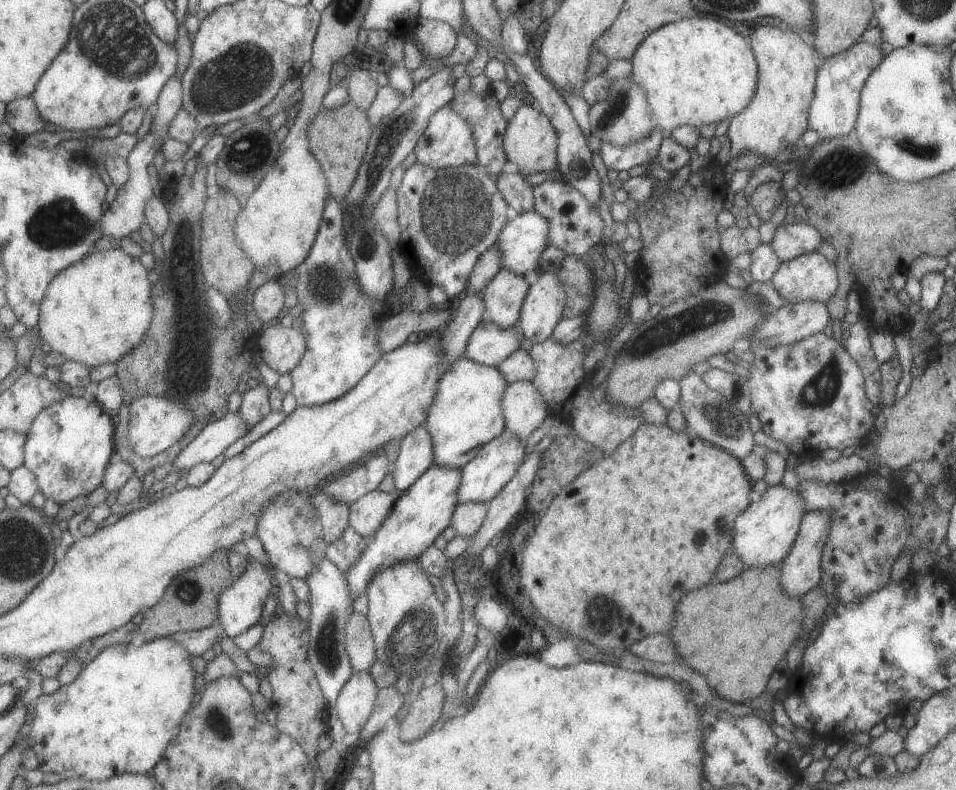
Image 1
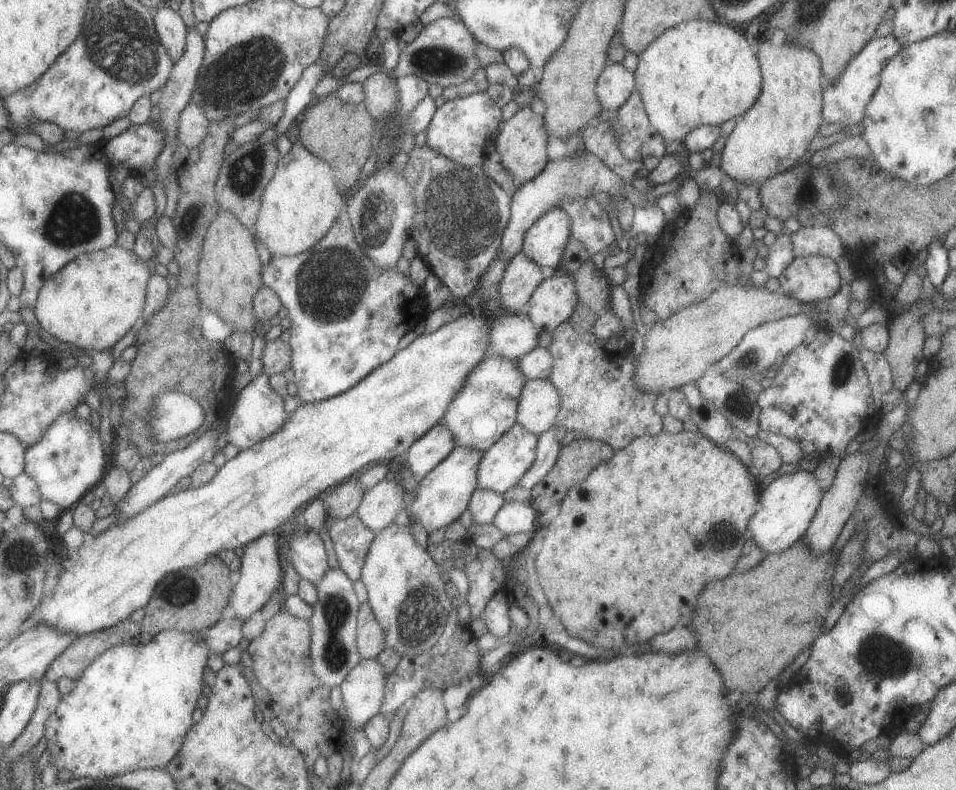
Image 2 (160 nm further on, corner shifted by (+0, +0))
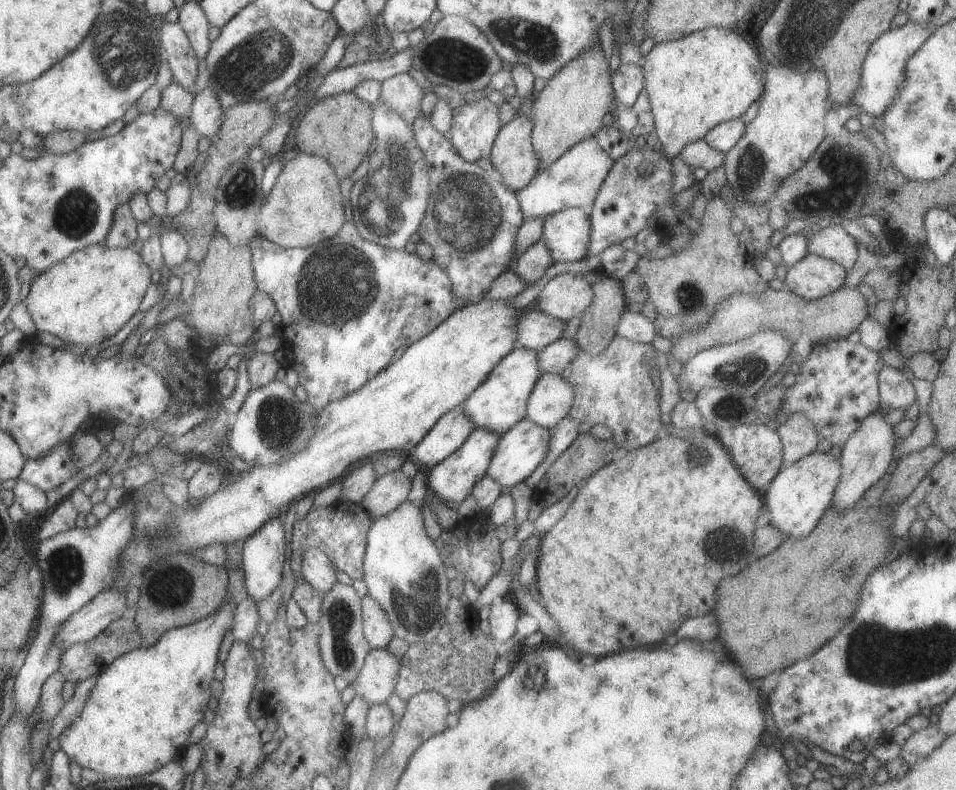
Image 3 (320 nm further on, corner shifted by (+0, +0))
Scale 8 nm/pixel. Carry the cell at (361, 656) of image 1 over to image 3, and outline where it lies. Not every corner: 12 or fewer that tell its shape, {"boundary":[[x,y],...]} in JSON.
{"boundary":[[362,597],[362,629],[371,649],[394,636],[385,611]]}

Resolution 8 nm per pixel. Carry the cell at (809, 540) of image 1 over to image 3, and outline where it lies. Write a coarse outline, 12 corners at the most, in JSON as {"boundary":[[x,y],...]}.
{"boundary":[[877,409],[847,437],[832,504],[840,511],[894,461],[897,436]]}

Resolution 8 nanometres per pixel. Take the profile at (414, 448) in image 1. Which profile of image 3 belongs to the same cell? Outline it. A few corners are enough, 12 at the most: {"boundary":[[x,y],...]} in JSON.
{"boundary":[[455,407],[414,446],[419,469],[441,462],[472,433]]}

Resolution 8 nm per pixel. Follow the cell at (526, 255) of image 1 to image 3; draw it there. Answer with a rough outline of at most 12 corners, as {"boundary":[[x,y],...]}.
{"boundary":[[569,207],[544,220],[553,263],[585,258],[587,211]]}

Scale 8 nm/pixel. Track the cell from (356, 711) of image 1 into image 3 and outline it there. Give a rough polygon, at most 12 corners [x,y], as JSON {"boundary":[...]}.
{"boundary":[[387,647],[369,649],[354,694],[385,703],[400,669]]}

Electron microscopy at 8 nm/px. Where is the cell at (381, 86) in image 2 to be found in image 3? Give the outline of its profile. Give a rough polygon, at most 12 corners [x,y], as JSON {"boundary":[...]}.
{"boundary":[[408,73],[381,81],[378,100],[411,125],[423,88]]}

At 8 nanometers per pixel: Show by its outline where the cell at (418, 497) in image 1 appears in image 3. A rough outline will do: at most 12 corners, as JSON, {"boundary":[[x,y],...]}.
{"boundary":[[475,427],[426,472],[428,494],[447,506],[486,474],[499,437]]}

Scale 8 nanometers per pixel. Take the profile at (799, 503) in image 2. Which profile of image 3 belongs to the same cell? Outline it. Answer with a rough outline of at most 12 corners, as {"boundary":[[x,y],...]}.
{"boundary":[[813,451],[765,490],[769,524],[810,533],[832,504],[840,460]]}

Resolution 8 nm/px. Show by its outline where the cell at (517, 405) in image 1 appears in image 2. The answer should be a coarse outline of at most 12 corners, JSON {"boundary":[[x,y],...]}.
{"boundary":[[527,379],[516,423],[537,436],[552,429],[560,398],[545,379]]}

